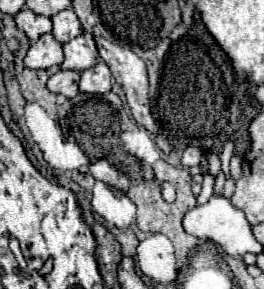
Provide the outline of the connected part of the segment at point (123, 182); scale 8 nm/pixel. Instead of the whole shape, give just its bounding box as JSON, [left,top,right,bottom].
[90,158,128,190]

